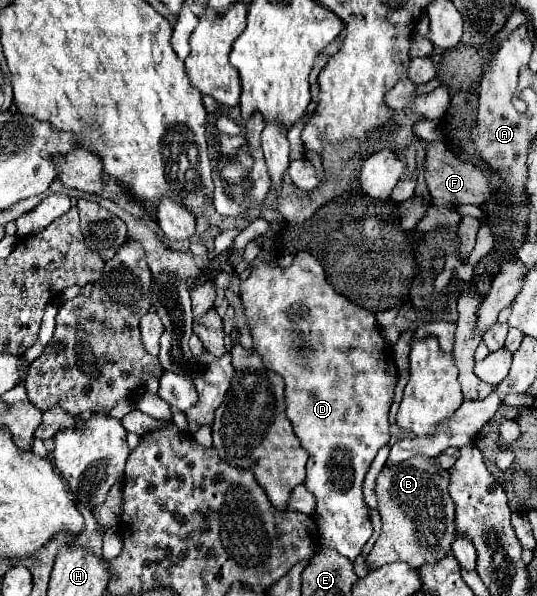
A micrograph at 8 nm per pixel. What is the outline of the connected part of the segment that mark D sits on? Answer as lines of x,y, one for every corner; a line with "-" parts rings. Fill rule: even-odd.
283,222
271,224
271,230
263,234
263,250
267,250
269,256
265,260
253,262
249,278
241,282
239,296
245,310
247,328
253,336
253,348
261,356
265,368
277,372
283,378
287,418
293,424
295,436
309,452
305,486
317,498
317,510
313,518
319,528
319,544
323,548
337,550
349,560
355,560
373,532
361,484
377,450
389,442
387,414
397,382
393,348
381,336
375,314
335,292
335,288
325,278
323,266
309,252
299,252
293,264
287,268
277,264
275,240
281,228

